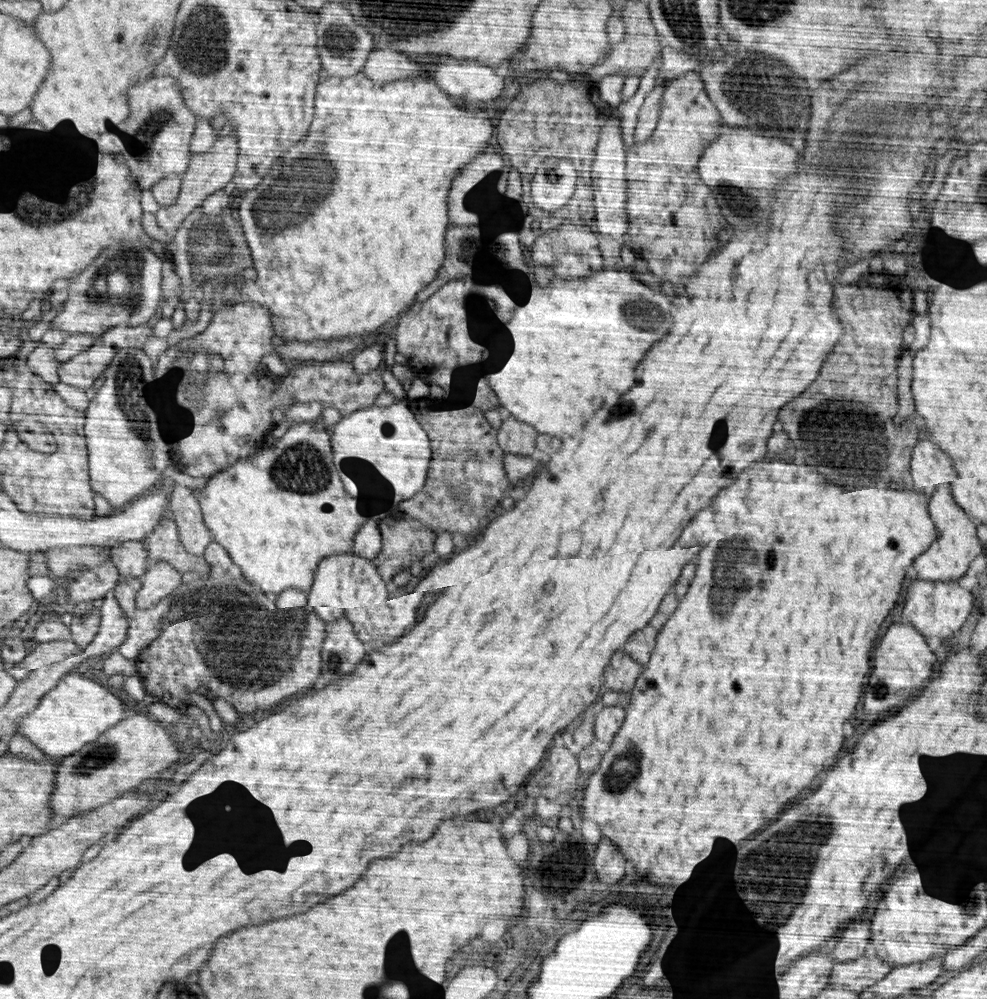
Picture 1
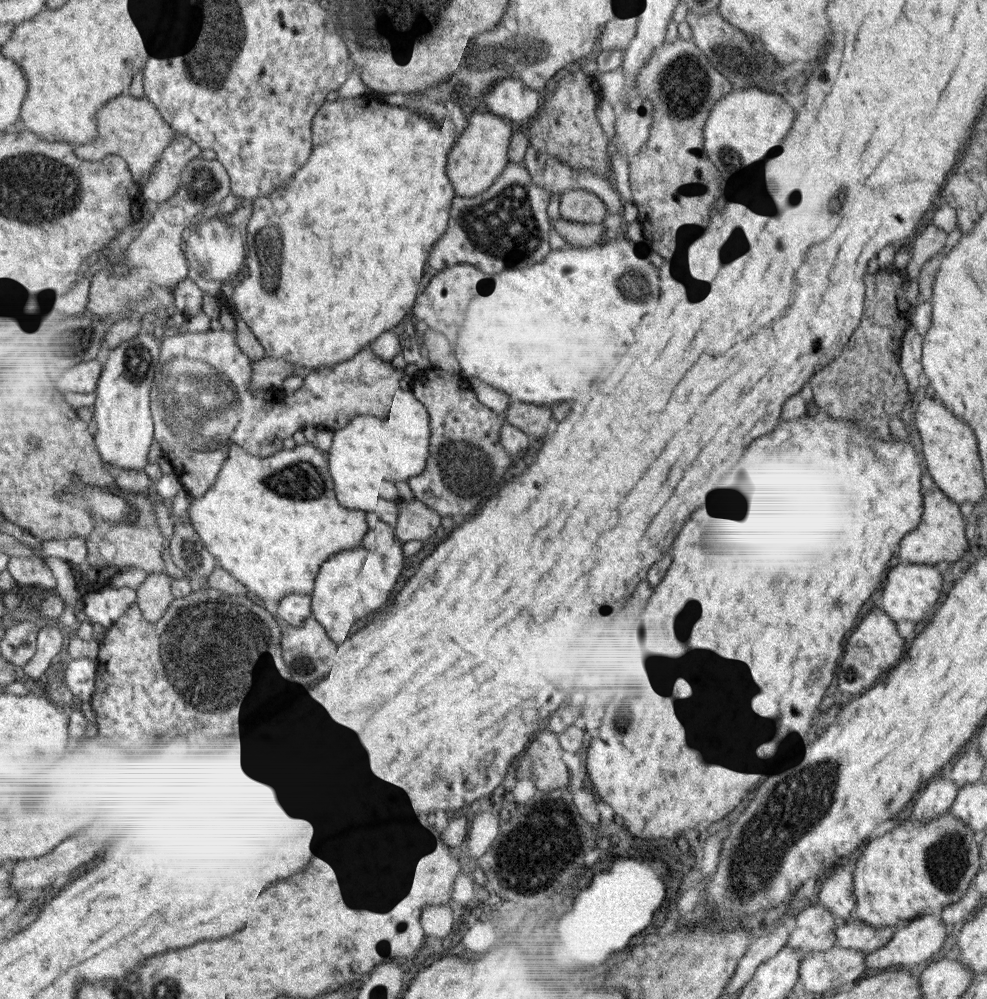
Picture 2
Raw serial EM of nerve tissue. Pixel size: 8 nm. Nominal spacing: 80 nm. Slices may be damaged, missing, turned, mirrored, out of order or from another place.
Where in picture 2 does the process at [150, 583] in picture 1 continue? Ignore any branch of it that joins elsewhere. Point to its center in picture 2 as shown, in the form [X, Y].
[154, 597]

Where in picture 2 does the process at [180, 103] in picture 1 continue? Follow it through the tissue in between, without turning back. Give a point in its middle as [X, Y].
[129, 127]

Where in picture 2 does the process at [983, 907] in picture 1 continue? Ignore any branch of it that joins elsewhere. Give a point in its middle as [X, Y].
[918, 869]

